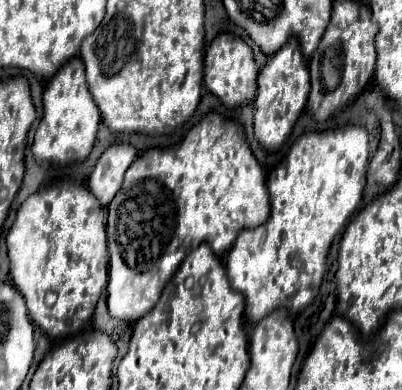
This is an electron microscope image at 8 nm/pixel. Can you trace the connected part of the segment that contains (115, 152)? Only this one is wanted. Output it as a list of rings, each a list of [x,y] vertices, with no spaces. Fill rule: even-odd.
[[[113,144],[101,154],[87,182],[91,194],[101,202],[101,206],[107,206],[119,192],[123,184],[123,174],[135,158],[137,150],[131,144]]]

